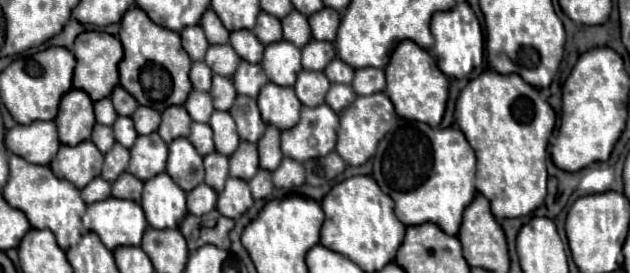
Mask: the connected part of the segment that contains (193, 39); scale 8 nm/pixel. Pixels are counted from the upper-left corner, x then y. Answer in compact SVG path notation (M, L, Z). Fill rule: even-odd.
M199 24L195 26L187 26L181 32L181 40L183 40L183 48L187 50L191 60L203 60L205 58L205 50L209 48L209 42L205 38L205 32Z

